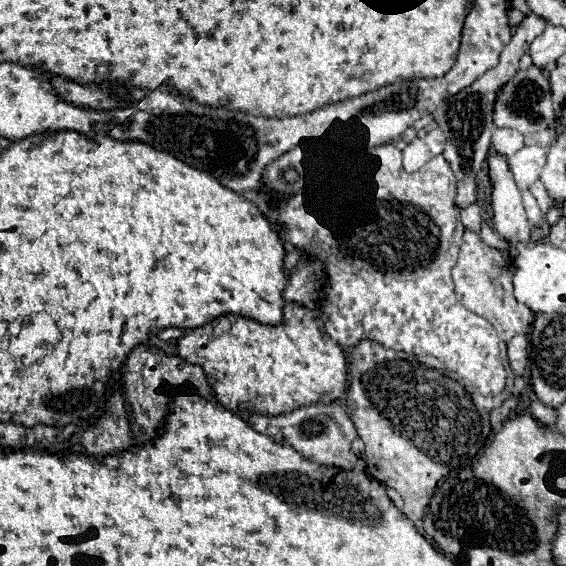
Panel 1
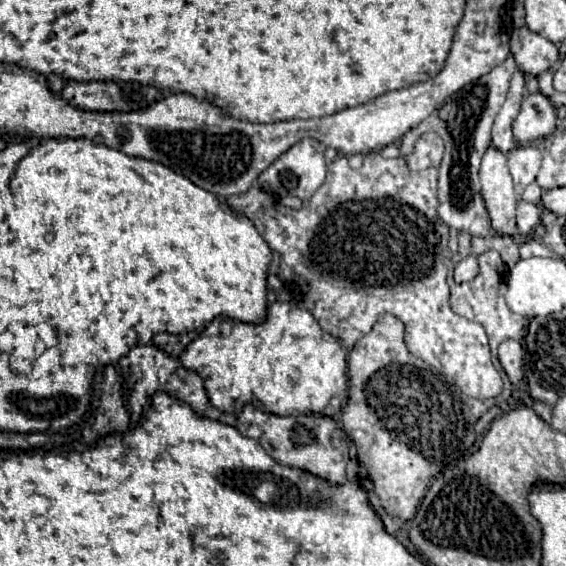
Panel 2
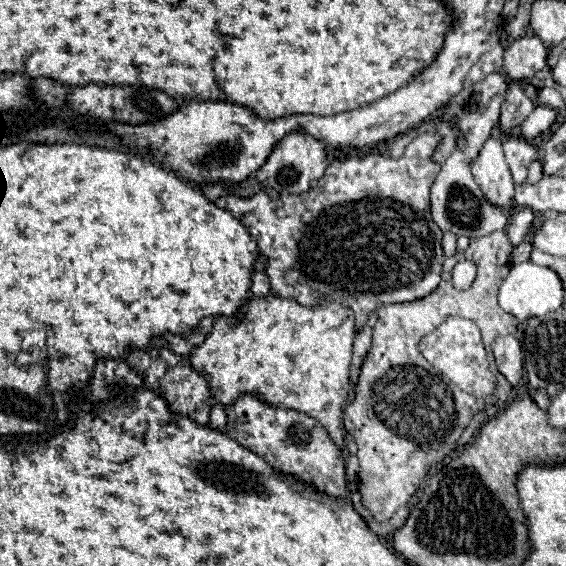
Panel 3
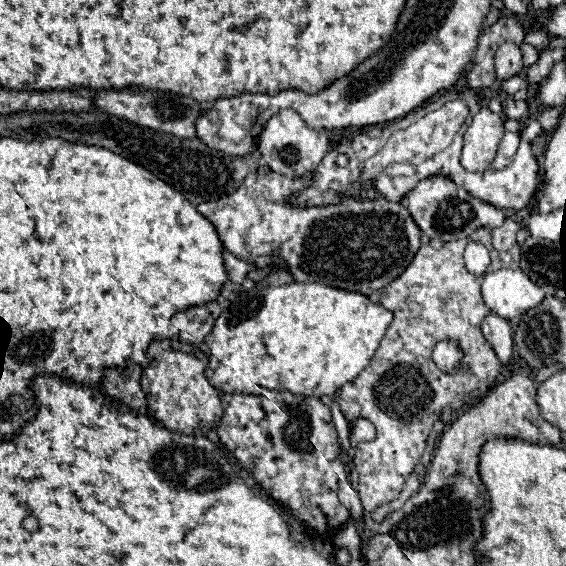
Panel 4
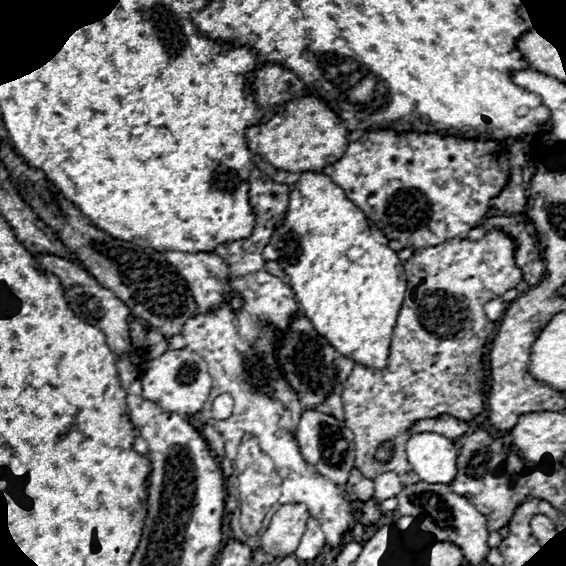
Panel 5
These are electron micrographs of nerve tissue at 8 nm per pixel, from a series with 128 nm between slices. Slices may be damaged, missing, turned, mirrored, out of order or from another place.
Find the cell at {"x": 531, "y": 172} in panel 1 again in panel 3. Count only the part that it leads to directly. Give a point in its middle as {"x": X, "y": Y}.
{"x": 519, "y": 152}

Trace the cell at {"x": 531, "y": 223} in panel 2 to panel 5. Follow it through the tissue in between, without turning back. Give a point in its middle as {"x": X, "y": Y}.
{"x": 389, "y": 485}

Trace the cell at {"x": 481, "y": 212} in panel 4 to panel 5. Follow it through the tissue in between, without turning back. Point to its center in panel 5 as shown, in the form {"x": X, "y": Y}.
{"x": 327, "y": 443}

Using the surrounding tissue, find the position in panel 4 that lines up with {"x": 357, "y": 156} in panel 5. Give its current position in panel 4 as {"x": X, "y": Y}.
{"x": 231, "y": 424}

